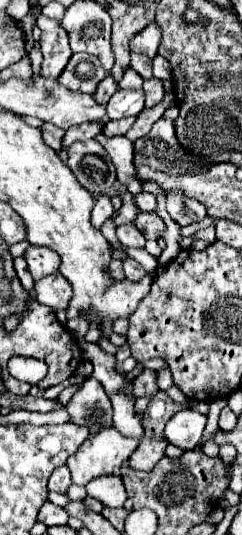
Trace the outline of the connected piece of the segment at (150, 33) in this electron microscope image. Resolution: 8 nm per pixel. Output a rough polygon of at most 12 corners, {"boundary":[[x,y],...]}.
{"boundary":[[151,22],[131,40],[131,52],[155,58],[161,30]]}

